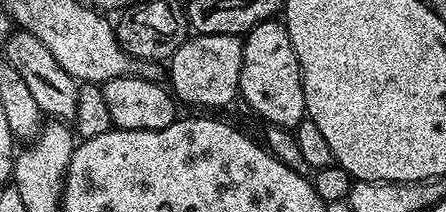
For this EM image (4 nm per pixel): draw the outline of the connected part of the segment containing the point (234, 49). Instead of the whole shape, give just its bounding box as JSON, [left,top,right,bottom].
[169,34,243,107]

